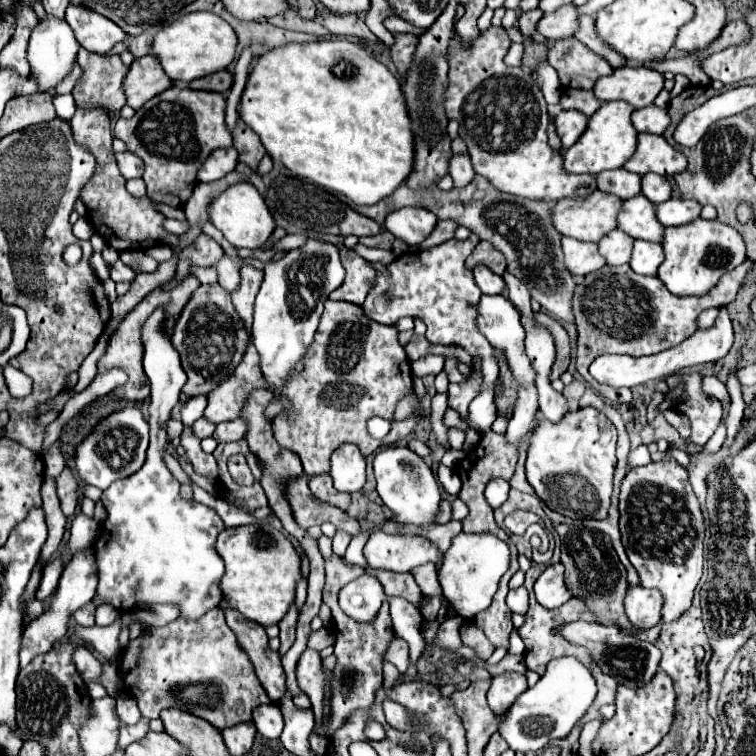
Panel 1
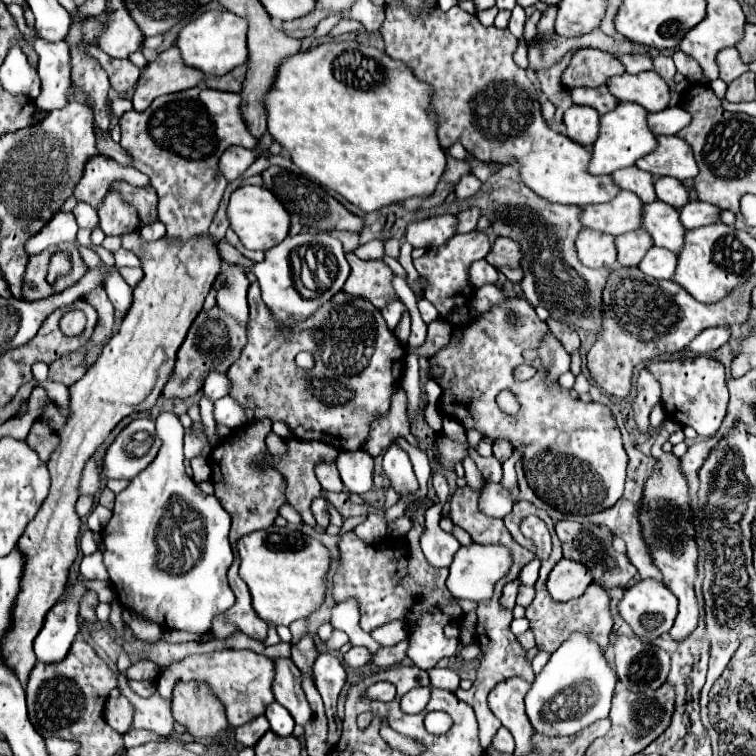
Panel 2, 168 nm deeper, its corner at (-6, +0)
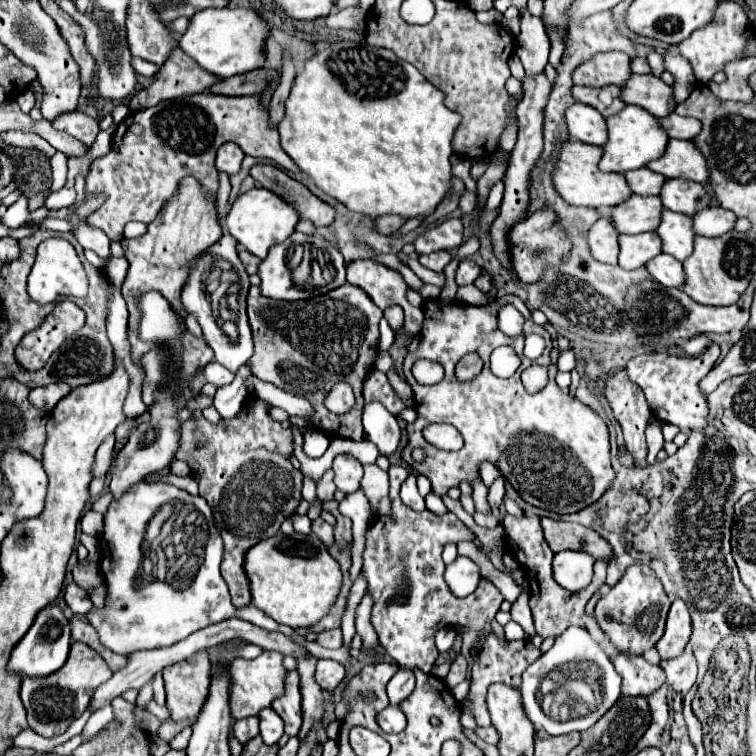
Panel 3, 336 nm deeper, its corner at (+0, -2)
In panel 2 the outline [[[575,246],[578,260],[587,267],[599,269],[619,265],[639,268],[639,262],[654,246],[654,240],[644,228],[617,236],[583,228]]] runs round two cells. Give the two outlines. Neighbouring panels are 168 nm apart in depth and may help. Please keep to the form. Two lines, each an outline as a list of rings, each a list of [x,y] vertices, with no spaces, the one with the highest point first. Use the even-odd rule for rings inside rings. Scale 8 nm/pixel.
[[[583,228],[576,238],[578,260],[587,267],[613,268],[617,266],[615,236]]]
[[[640,228],[615,236],[615,245],[619,266],[639,268],[639,262],[646,256],[648,250],[654,246],[654,240],[644,228]]]

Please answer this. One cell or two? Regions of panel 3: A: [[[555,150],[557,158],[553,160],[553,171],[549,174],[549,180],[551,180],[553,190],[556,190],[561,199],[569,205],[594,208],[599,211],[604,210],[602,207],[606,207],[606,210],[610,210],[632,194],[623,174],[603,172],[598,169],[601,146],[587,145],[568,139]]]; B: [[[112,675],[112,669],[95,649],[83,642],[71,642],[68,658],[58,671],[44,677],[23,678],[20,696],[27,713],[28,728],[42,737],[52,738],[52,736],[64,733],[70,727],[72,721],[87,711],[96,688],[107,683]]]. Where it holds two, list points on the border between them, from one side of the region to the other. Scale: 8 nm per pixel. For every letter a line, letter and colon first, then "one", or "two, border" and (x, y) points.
A: one
B: one

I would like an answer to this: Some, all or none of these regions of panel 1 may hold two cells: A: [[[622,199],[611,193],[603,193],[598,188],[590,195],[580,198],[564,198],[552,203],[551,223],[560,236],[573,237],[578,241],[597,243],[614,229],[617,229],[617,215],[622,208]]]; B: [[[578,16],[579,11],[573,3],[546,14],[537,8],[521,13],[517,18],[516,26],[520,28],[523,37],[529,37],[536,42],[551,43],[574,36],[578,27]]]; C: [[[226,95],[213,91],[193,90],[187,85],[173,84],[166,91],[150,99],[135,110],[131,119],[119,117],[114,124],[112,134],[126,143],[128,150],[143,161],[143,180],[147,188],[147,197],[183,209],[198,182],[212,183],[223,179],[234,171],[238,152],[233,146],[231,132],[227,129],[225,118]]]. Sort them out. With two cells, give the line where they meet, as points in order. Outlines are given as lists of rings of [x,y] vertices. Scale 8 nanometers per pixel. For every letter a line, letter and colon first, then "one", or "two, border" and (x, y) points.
A: one
B: two, border (543, 14), (537, 21), (535, 30), (544, 40)
C: two, border (232, 146), (216, 148), (203, 161), (196, 171), (198, 181)

